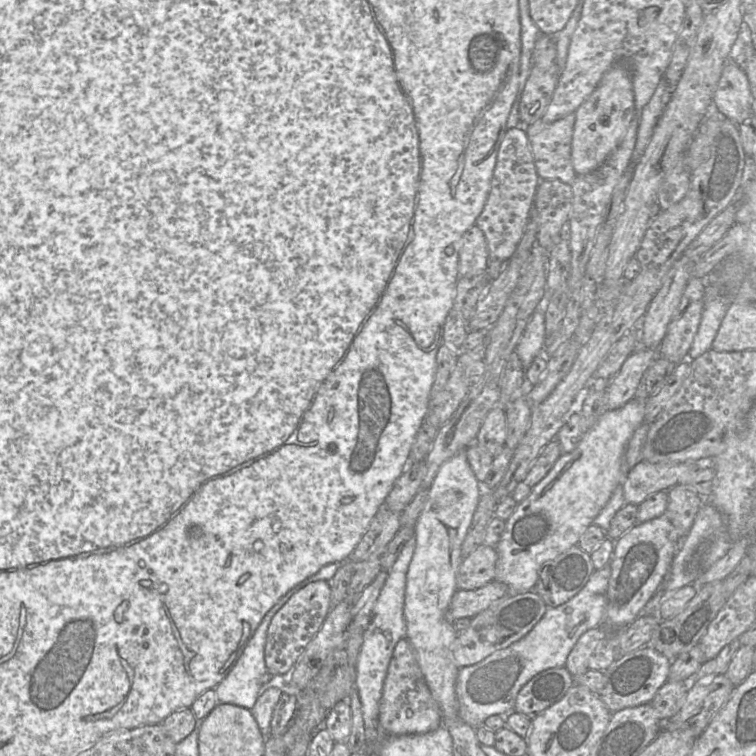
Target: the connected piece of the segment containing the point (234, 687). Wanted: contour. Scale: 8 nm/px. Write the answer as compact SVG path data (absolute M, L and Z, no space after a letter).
M287 596L280 598L260 620L249 641L246 643L243 652L237 659L233 668L220 684L215 687L215 694L219 704L233 704L251 710L262 691L262 685L272 679L265 665L264 648L269 625L276 613L288 600Z

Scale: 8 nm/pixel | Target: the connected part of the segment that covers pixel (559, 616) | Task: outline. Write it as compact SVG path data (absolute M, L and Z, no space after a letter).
M610 562L592 573L585 586L570 600L557 607L547 607L539 622L520 640L507 648L498 650L477 664L459 669L456 680L458 715L462 721L477 728L492 715L506 716L514 711L516 697L520 689L534 676L551 668L564 667L567 657L581 637L589 629L597 627L606 620L607 590L611 574Z

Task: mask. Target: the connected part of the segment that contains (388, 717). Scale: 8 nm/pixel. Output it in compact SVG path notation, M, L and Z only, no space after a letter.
M406 637L400 639L393 650L379 703L379 734L397 736L424 734L435 731L442 725L442 713L433 698L414 650Z

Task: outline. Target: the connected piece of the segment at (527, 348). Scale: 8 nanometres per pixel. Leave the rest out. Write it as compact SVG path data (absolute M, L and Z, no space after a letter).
M539 303L514 350L525 371L529 368L534 358L543 353L546 337L545 312L540 309Z

